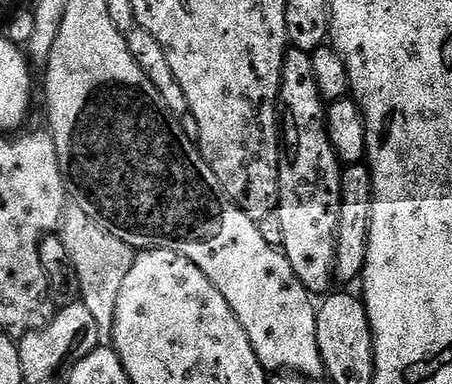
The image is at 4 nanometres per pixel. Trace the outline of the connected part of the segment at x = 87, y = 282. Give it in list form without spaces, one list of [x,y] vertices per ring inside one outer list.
[[[74,204],[65,209],[58,236],[66,244],[66,252],[70,252],[74,272],[78,272],[79,301],[94,315],[101,347],[111,347],[114,308],[118,308],[118,292],[122,292],[122,282],[130,273],[134,251],[132,247],[122,244],[118,236],[110,236],[110,232],[98,228],[98,224],[94,224],[94,220],[90,220],[90,216],[86,216],[86,212]]]

